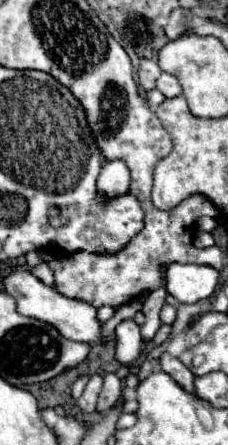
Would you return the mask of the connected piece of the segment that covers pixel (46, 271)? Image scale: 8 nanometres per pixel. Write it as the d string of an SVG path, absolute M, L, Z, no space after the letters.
M47 263L37 265L37 267L33 269L33 273L35 273L35 277L39 277L45 285L53 285L53 271L49 269L49 265L47 265Z

